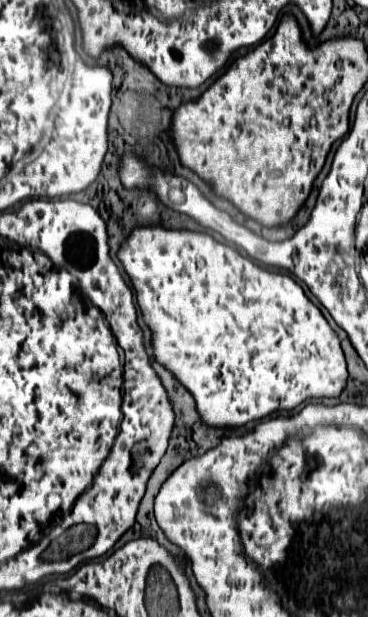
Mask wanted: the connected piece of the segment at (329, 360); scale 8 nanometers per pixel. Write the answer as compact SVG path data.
M135 226L135 230L131 230L129 238L121 244L117 258L123 264L123 270L127 272L129 280L135 288L137 304L141 308L143 320L145 320L147 328L151 330L151 346L153 346L155 360L163 368L167 368L173 374L173 378L193 396L199 418L205 426L237 428L247 422L261 420L279 410L293 410L301 402L311 400L311 398L337 398L345 390L349 374L347 374L347 364L345 364L345 356L343 356L339 338L337 338L335 330L329 326L329 322L325 320L325 316L321 314L321 310L309 298L305 300L303 288L289 274L273 272L273 270L259 266L251 258L245 258L243 254L239 254L235 248L213 240L211 234L191 232L191 230L169 230L163 226Z

